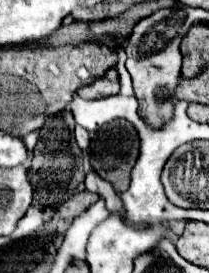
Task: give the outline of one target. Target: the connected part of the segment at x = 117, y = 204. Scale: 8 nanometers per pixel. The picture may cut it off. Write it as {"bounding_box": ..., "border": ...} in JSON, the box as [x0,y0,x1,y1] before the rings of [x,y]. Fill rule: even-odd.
{"bounding_box":[85,168,123,212],"border":[[[93,168],[87,172],[85,186],[87,186],[89,192],[99,194],[99,196],[107,202],[107,208],[109,208],[111,212],[123,212],[123,204],[121,204],[119,194],[115,192],[115,188],[113,188],[107,180],[103,180],[103,178],[93,170]]]}

